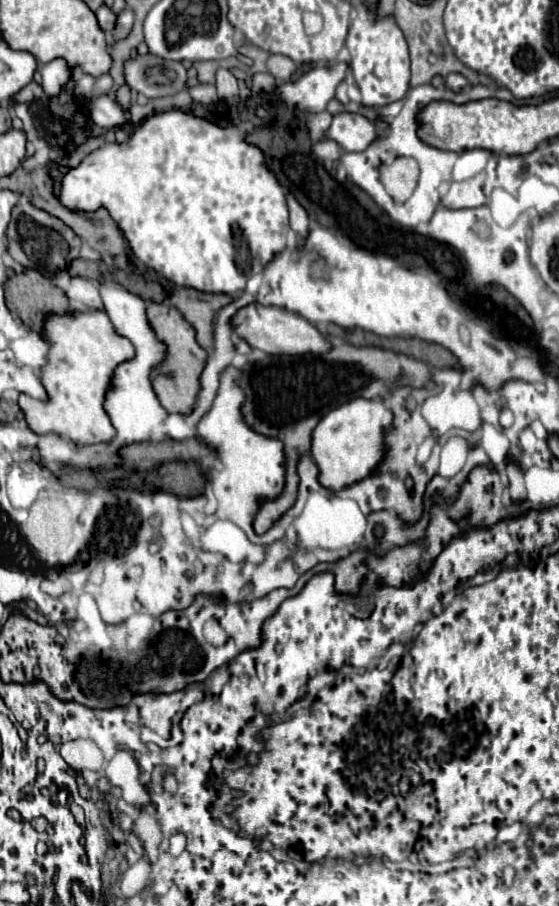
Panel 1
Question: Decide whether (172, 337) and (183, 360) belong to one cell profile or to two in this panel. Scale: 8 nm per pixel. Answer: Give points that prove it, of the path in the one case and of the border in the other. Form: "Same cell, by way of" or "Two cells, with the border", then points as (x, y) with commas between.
Same cell, by way of (175, 349)

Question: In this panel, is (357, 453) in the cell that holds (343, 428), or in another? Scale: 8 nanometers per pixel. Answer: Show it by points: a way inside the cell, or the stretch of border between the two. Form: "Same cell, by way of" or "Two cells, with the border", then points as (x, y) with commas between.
Same cell, by way of (351, 441)

